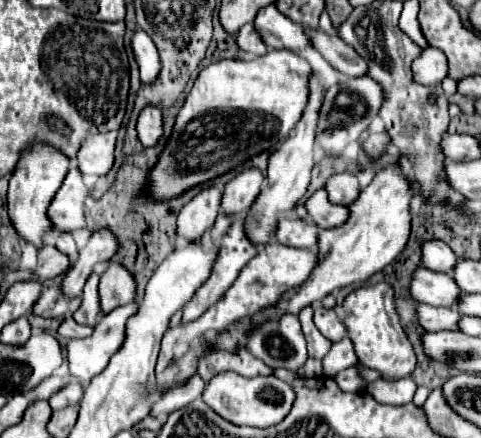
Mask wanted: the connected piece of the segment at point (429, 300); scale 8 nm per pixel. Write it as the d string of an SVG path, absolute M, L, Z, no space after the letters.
M417 268L411 280L411 296L417 302L429 306L455 306L461 294L463 292L455 284L451 274L439 274L425 268Z

